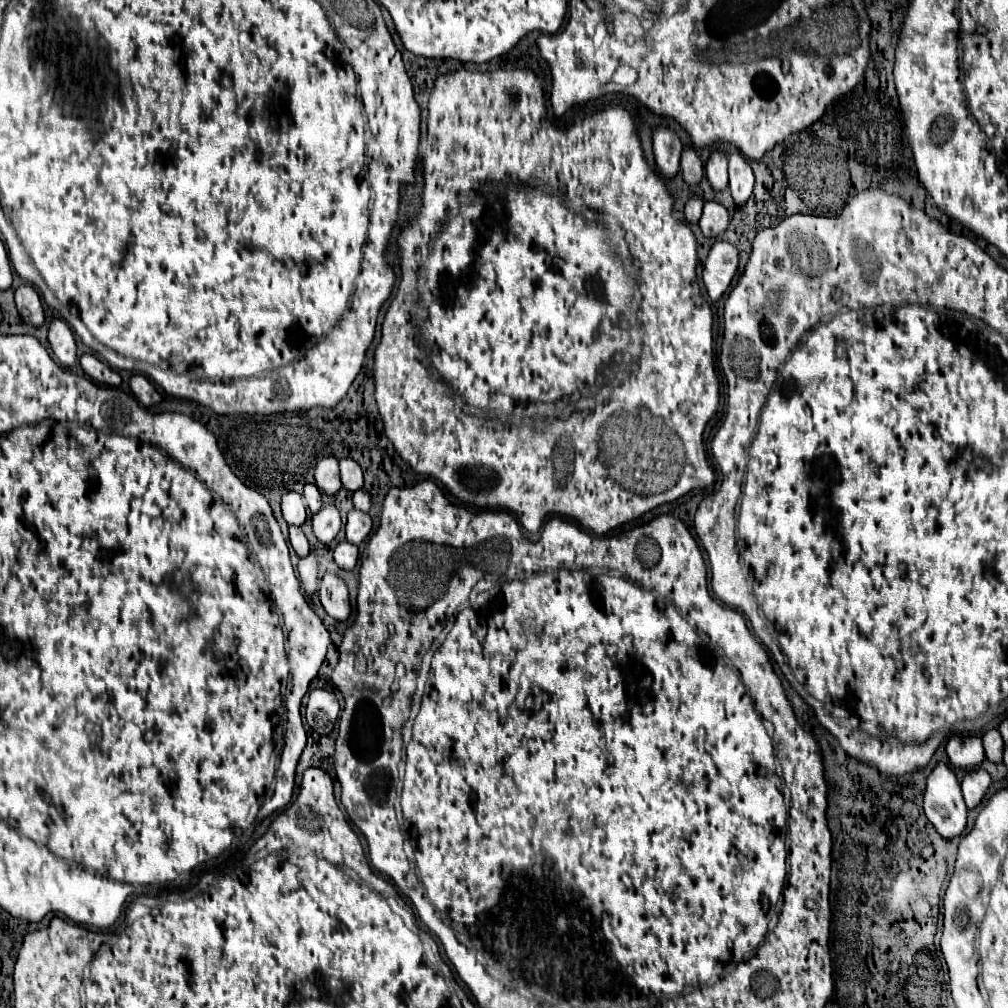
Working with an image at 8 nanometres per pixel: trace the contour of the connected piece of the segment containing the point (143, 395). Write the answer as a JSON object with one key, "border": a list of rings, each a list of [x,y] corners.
{"border":[[[134,375],[130,379],[130,389],[134,393],[134,397],[144,405],[144,407],[152,407],[158,405],[162,401],[162,395],[156,391],[156,387],[144,377],[144,375]]]}

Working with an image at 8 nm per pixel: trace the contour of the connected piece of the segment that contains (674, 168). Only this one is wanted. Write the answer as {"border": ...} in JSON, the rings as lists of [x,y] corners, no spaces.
{"border":[[[656,129],[654,131],[654,159],[660,173],[666,179],[672,179],[680,171],[680,153],[682,143],[670,129]]]}

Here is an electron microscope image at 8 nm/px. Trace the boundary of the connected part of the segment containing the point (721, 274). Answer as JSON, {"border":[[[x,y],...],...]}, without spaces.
{"border":[[[718,239],[712,245],[702,269],[702,281],[712,301],[718,301],[724,295],[724,291],[728,289],[728,285],[736,275],[736,269],[738,269],[736,247],[730,245],[728,241]]]}

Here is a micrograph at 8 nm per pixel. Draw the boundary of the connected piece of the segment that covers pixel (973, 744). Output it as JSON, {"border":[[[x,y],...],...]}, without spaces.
{"border":[[[950,737],[946,743],[946,755],[950,759],[952,767],[976,767],[984,759],[984,749],[982,749],[982,739],[978,737]]]}

